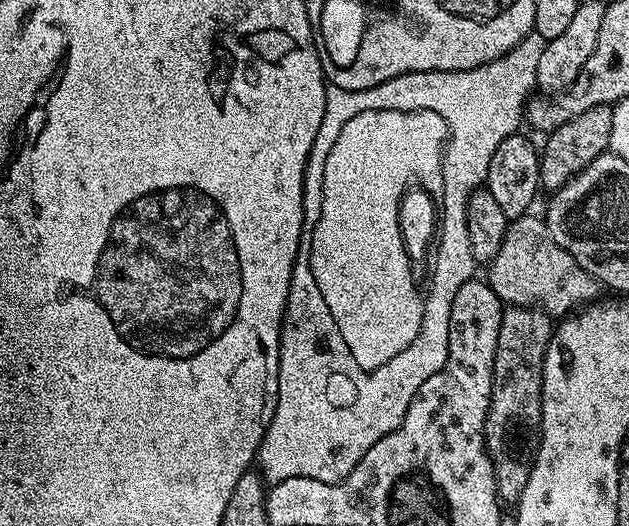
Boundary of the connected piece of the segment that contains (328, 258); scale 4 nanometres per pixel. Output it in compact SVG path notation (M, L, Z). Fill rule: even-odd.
M528 32L523 39L505 56L471 70L455 70L454 72L408 72L402 76L391 78L374 88L367 90L343 90L332 86L325 90L325 113L319 126L319 134L315 134L313 149L309 155L309 164L305 168L305 189L303 190L303 230L299 242L299 254L295 258L295 266L291 274L291 286L285 303L285 316L281 320L281 349L279 350L279 394L275 402L275 414L267 426L265 436L261 440L261 448L255 461L260 475L270 485L283 482L287 478L315 478L315 482L338 484L343 478L359 466L363 454L379 442L379 438L387 438L403 422L407 414L407 406L415 398L419 386L431 374L435 374L447 362L447 338L449 337L449 315L451 302L455 298L455 290L463 286L474 275L475 265L471 254L471 242L467 234L467 202L475 190L482 187L485 175L491 162L491 154L495 154L495 146L503 142L503 138L518 135L520 124L523 124L525 105L531 99L531 93L537 88L539 74L539 58L546 46L543 34ZM421 176L441 176L441 186L431 188L427 194L421 194ZM421 298L429 298L429 304L421 304ZM405 332L411 344L405 348ZM383 350L385 366L377 366L375 352ZM411 352L411 368L405 360L405 354Z

